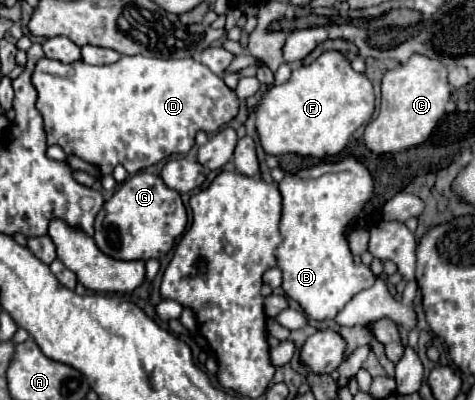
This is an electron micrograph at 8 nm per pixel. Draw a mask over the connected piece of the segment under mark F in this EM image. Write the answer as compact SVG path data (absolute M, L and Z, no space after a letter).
M324 51L314 63L298 65L292 77L268 89L256 109L256 129L268 155L338 155L352 133L370 121L374 113L374 89L364 73L356 73L340 51Z

